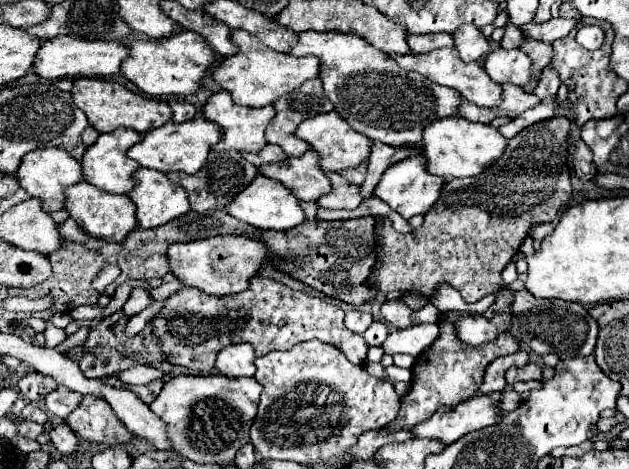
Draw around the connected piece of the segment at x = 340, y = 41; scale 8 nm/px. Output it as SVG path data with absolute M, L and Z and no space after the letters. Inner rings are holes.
M301 32L299 46L289 50L291 56L317 56L321 60L321 80L327 98L333 102L335 110L361 134L367 134L371 140L379 140L389 146L407 146L421 152L421 130L429 124L447 118L459 116L459 108L463 104L463 96L457 90L447 86L439 86L429 82L417 72L403 70L389 54L371 46L365 38L357 34L343 34L343 32Z

